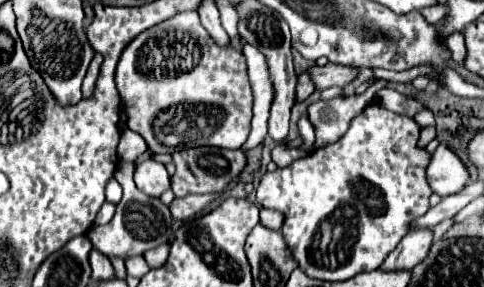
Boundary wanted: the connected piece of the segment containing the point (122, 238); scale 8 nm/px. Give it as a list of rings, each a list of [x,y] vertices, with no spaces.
[[[119,164],[115,170],[115,180],[123,186],[123,198],[117,204],[115,216],[109,224],[105,226],[93,226],[91,232],[87,234],[89,240],[93,242],[93,246],[105,254],[105,256],[119,256],[119,258],[129,258],[129,256],[137,256],[143,254],[149,248],[155,248],[159,244],[171,242],[173,238],[173,228],[171,228],[171,212],[169,206],[165,206],[159,198],[147,196],[141,190],[137,190],[135,182],[133,182],[133,170],[135,164]]]

